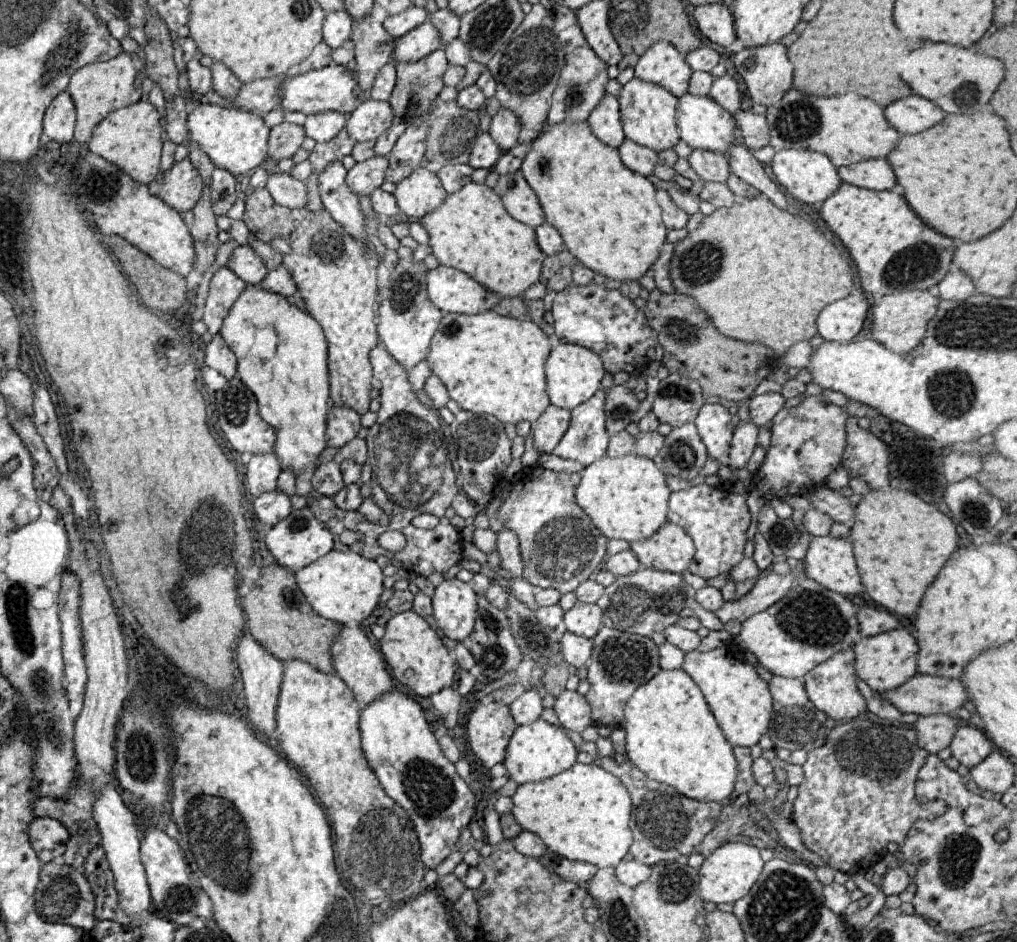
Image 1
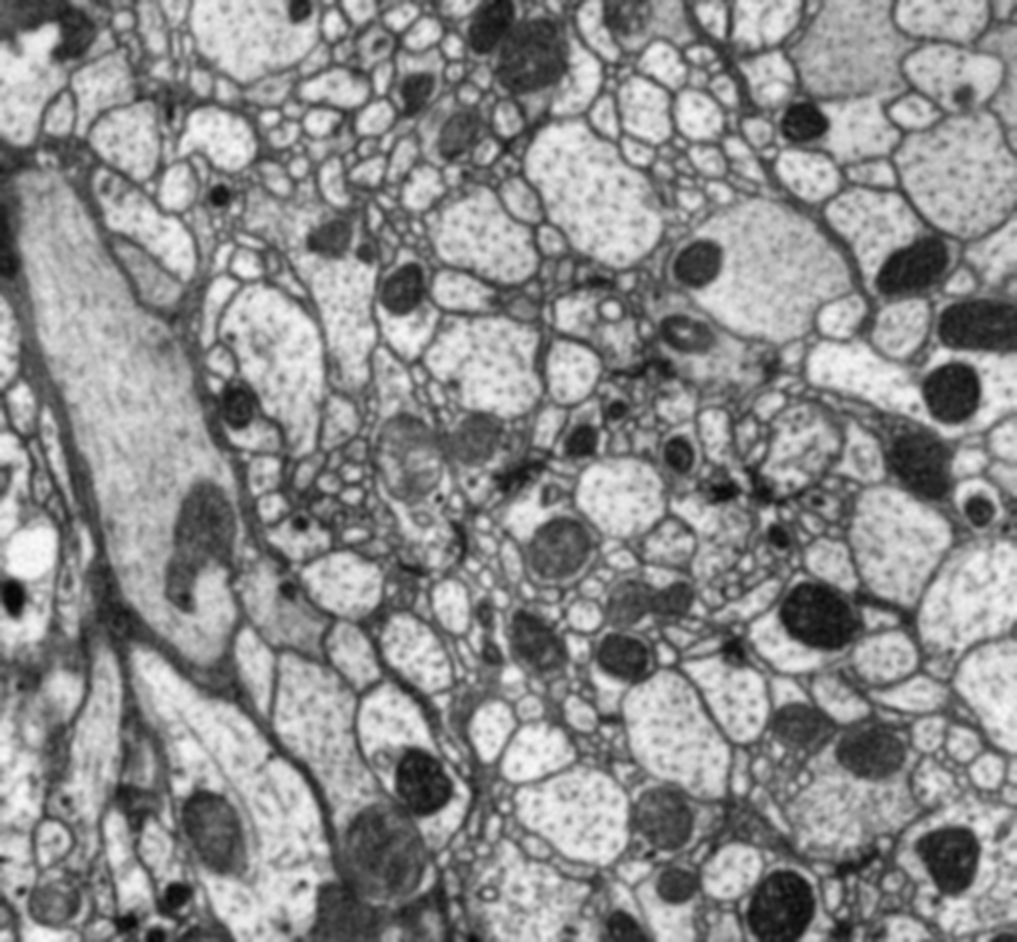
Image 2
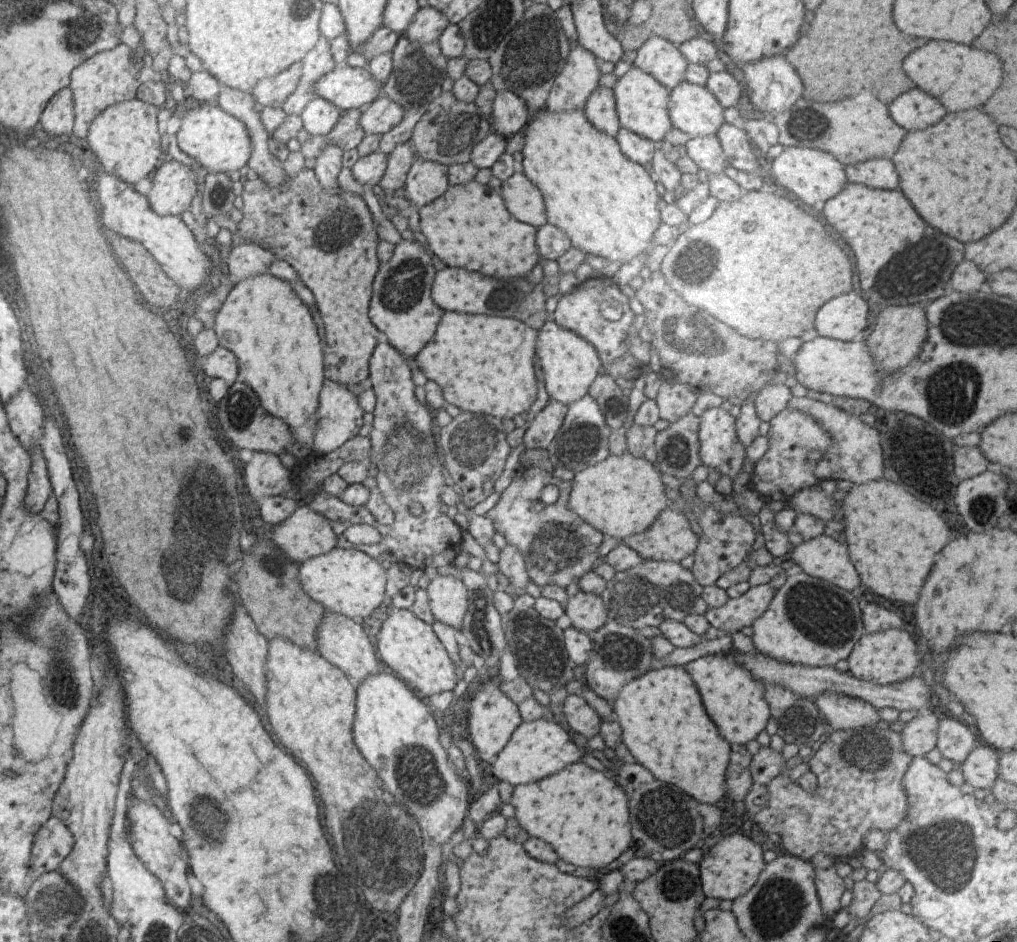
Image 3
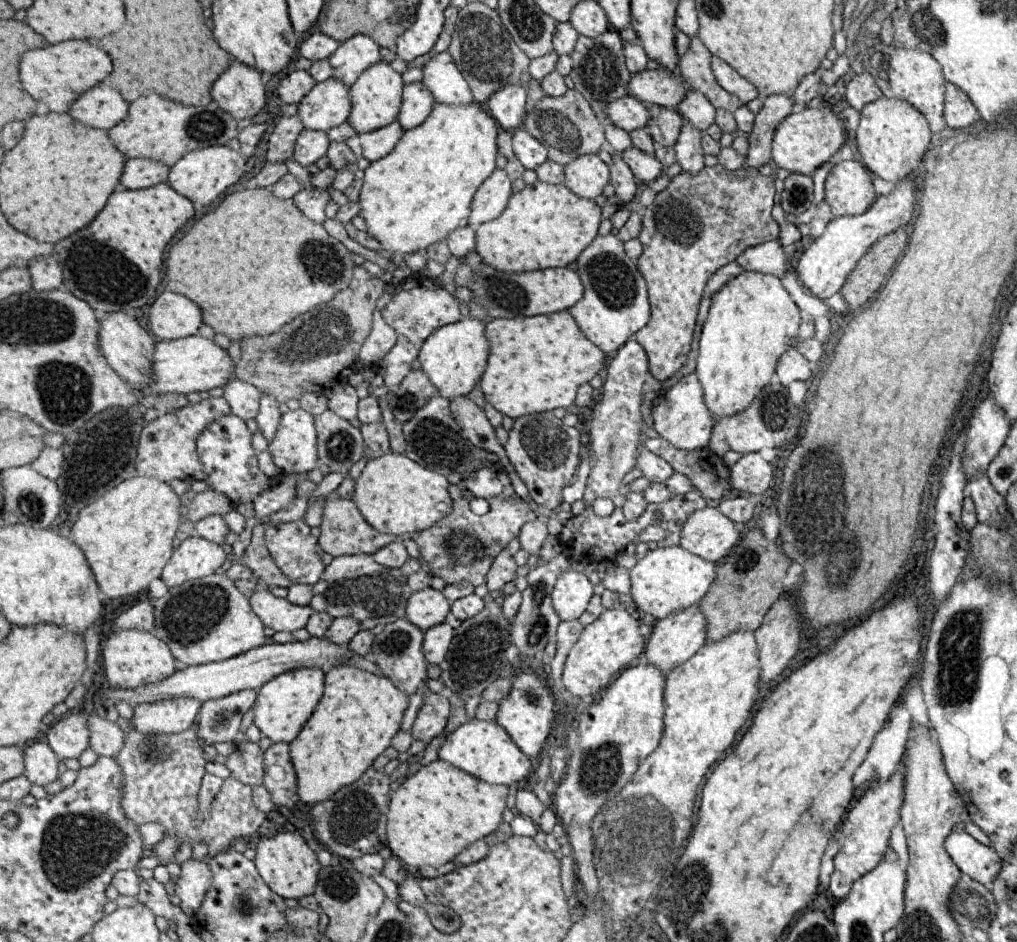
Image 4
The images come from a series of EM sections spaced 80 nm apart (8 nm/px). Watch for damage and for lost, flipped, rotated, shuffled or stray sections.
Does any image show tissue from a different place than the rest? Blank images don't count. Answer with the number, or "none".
none

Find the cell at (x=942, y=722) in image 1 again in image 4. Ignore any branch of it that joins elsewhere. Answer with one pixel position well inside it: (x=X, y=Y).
(x=105, y=739)

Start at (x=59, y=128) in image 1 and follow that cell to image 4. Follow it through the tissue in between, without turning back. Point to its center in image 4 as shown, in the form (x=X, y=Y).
(x=958, y=112)

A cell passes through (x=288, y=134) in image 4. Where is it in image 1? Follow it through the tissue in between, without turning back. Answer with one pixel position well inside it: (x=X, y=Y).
(x=741, y=159)

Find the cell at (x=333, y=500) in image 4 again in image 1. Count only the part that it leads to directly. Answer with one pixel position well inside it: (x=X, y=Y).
(x=671, y=550)

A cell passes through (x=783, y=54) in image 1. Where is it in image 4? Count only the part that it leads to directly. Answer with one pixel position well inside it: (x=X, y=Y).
(x=240, y=91)

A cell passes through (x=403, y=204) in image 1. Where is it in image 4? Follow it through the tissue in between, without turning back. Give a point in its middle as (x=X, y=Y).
(x=587, y=176)

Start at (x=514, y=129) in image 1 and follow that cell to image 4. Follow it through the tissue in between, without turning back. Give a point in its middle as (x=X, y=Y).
(x=506, y=106)

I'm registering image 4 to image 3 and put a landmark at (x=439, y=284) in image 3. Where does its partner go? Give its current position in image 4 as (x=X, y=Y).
(x=577, y=284)

